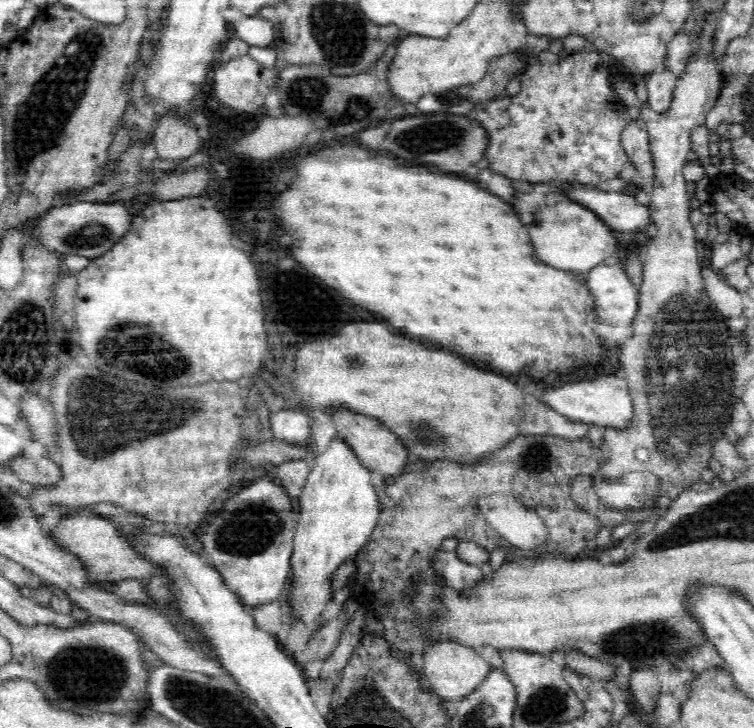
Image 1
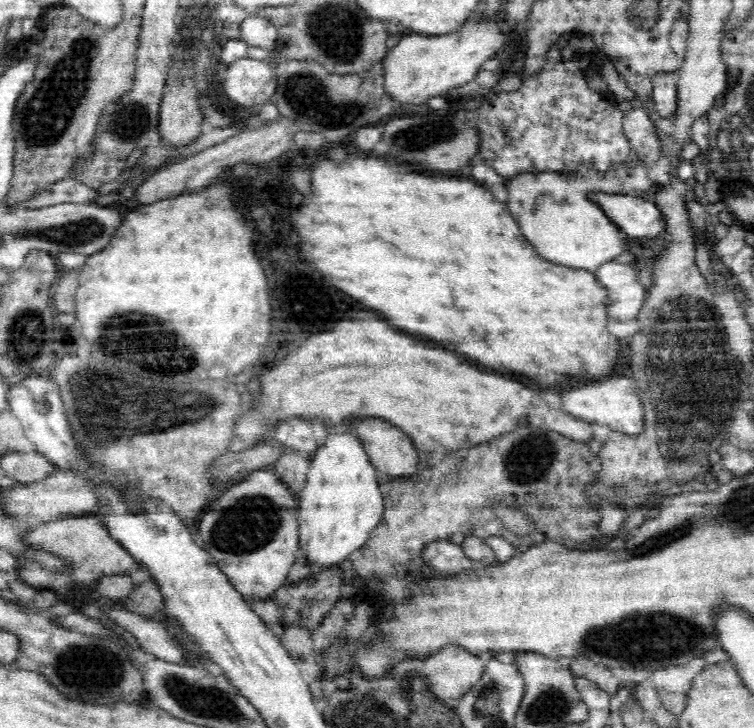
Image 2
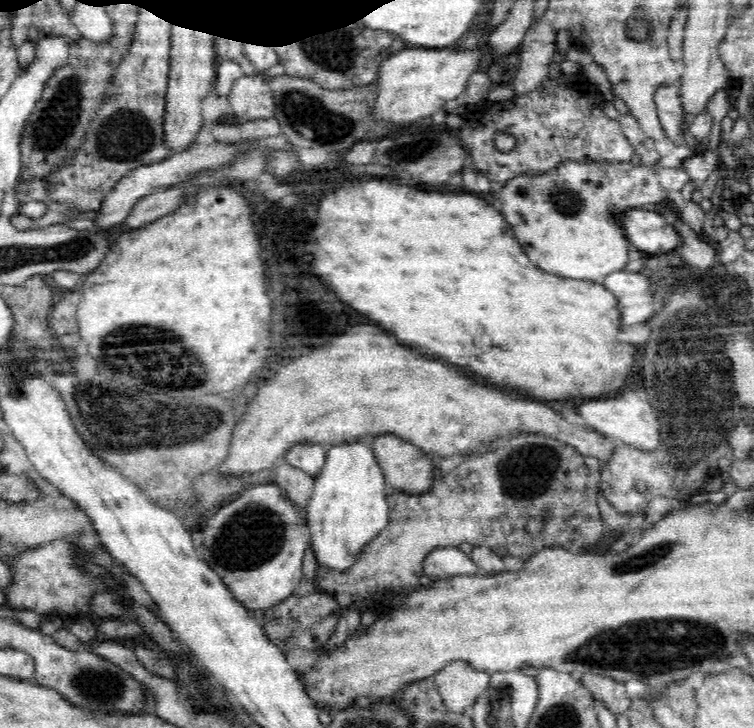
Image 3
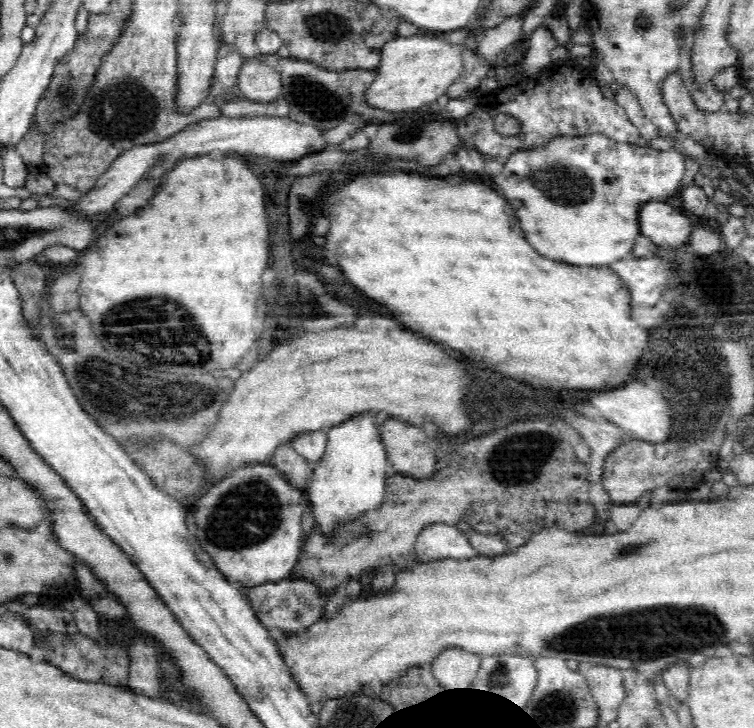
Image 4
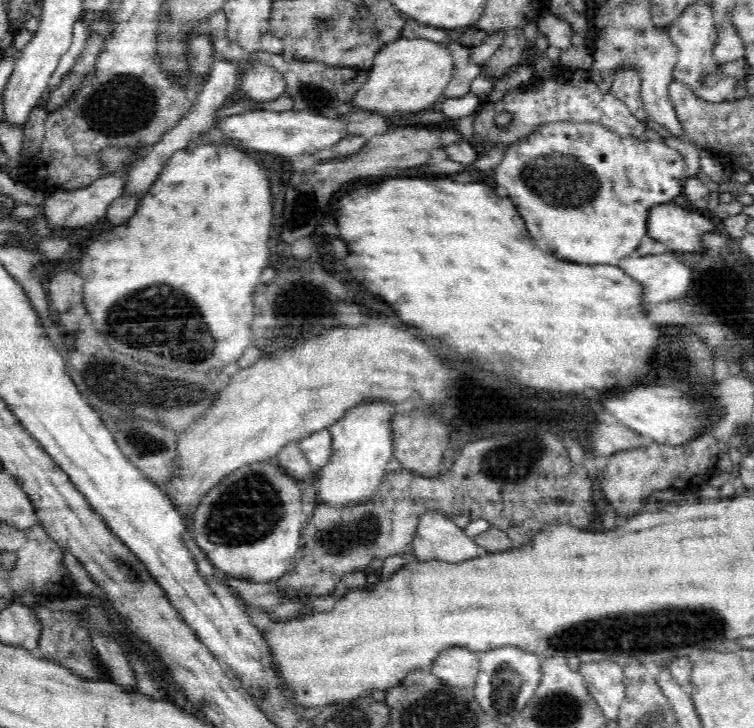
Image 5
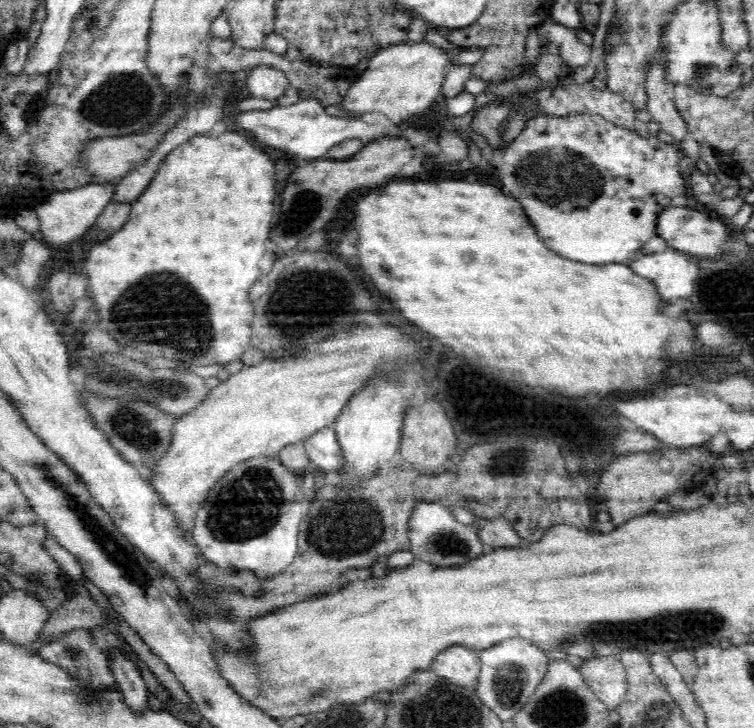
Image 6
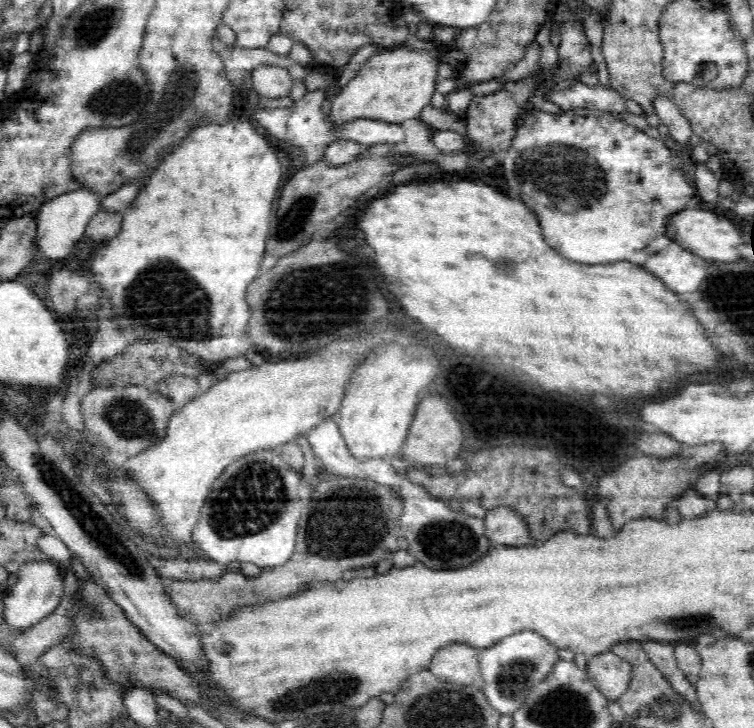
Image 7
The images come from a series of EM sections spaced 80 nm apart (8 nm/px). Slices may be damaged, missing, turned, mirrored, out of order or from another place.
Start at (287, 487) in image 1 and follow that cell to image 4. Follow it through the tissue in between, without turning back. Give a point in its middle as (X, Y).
(295, 469)

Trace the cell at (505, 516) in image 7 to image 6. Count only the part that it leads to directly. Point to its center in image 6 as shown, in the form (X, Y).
(496, 534)

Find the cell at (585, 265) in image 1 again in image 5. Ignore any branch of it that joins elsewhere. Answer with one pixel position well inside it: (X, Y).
(586, 194)

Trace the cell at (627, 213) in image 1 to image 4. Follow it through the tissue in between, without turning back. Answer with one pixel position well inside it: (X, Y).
(666, 227)

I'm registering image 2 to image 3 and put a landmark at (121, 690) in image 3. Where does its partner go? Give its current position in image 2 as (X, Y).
(114, 670)

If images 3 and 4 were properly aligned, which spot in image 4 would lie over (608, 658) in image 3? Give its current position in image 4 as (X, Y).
(601, 646)

